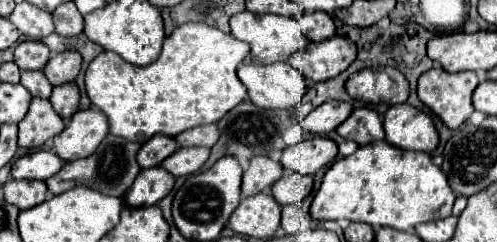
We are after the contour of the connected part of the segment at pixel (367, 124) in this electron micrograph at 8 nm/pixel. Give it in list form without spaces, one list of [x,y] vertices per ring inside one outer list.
[[[356,108],[348,116],[348,120],[336,128],[336,132],[342,138],[352,140],[360,146],[364,146],[368,142],[374,142],[374,140],[384,140],[382,120],[372,108]]]

